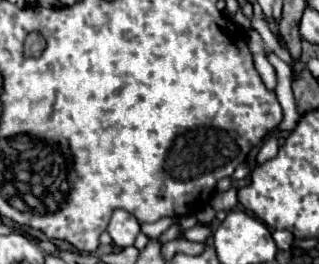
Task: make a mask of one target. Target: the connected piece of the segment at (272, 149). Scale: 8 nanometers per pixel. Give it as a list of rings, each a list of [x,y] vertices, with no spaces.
[[[281,131],[275,136],[271,136],[270,139],[265,139],[256,157],[257,165],[260,165],[264,163],[264,161],[274,158],[278,154],[280,147],[278,140],[280,138],[287,138],[289,134],[290,132],[288,131]]]

